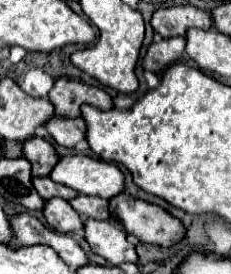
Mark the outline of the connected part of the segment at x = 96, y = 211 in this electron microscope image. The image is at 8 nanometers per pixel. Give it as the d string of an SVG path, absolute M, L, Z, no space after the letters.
M77 196L75 200L69 200L69 204L85 218L95 218L95 220L111 220L109 212L109 200L97 198L97 196Z

